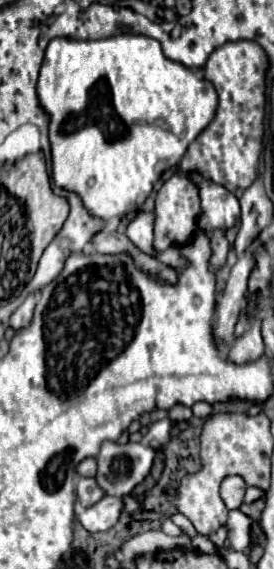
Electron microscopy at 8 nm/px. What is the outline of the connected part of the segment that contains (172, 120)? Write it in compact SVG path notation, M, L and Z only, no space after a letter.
M119 33L105 39L67 39L67 37L55 37L45 51L45 61L41 67L39 83L37 83L37 95L43 111L49 115L49 143L51 143L51 167L53 167L53 181L57 187L71 191L81 197L83 207L89 211L89 215L109 221L109 219L125 219L127 213L135 213L141 209L141 205L151 195L155 183L160 179L164 171L178 165L181 157L185 155L187 147L197 139L197 135L211 123L217 111L217 93L215 87L209 81L197 79L191 69L183 67L181 63L175 63L163 55L161 43L147 35L135 35L135 33Z

